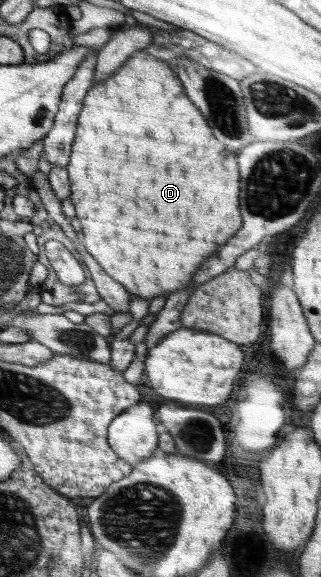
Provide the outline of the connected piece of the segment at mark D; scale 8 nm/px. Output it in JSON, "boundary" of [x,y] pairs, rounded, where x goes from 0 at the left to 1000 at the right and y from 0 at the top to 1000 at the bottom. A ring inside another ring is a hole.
{"boundary":[[[442,87],[402,99],[380,118],[364,120],[321,146],[280,153],[265,168],[265,184],[246,198],[240,215],[240,236],[224,250],[206,293],[218,312],[218,345],[237,364],[237,376],[252,386],[252,402],[265,406],[262,419],[271,437],[308,456],[308,461],[358,489],[380,492],[405,513],[470,522],[505,510],[520,515],[545,503],[583,499],[614,464],[639,454],[645,444],[657,444],[682,426],[707,423],[707,416],[751,395],[751,367],[745,367],[745,295],[732,281],[732,267],[695,256],[645,218],[639,205],[614,194],[614,187],[583,173],[564,139],[533,125],[533,118],[514,107],[483,101]]]}

